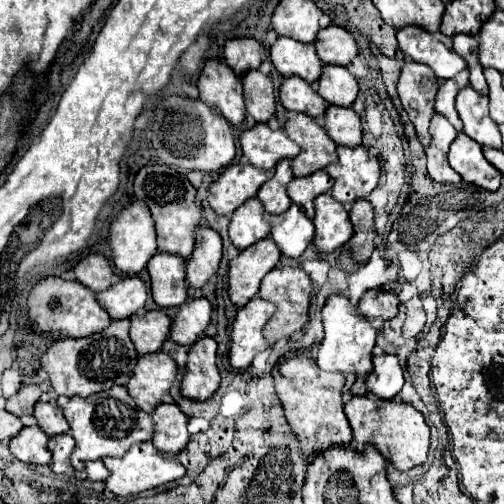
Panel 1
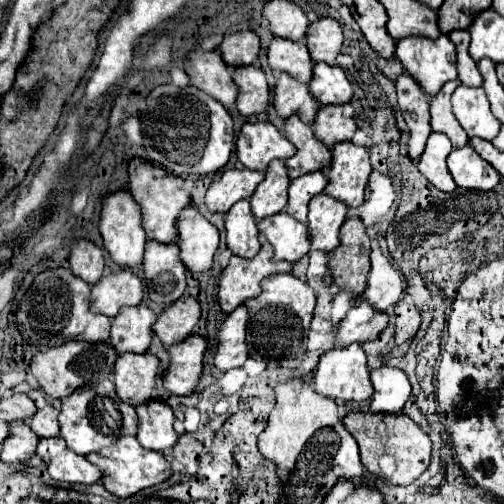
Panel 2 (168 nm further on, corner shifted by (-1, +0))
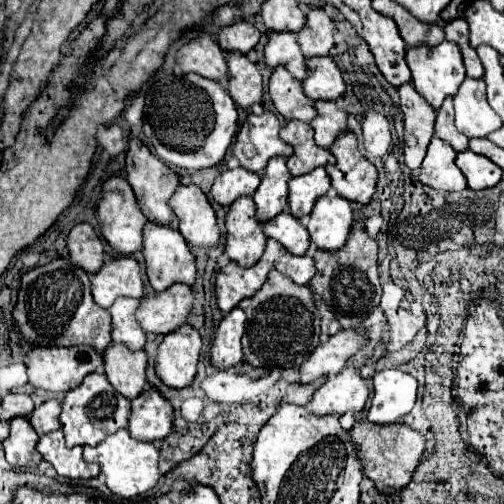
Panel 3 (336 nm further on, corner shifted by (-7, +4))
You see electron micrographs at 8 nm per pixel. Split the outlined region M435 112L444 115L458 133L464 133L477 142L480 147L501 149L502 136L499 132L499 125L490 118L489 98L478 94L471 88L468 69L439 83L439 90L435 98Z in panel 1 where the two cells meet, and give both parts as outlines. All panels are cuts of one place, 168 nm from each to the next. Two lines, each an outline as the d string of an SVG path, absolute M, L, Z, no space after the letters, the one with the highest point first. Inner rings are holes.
M468 69L459 72L453 78L441 81L435 98L435 112L444 115L445 119L451 122L453 128L456 128L458 133L462 133L463 123L461 123L461 118L455 108L455 100L458 92L466 88L466 86L469 86Z
M470 85L466 86L458 92L455 108L463 123L462 133L480 147L501 149L502 136L499 125L490 118L487 96L478 94Z

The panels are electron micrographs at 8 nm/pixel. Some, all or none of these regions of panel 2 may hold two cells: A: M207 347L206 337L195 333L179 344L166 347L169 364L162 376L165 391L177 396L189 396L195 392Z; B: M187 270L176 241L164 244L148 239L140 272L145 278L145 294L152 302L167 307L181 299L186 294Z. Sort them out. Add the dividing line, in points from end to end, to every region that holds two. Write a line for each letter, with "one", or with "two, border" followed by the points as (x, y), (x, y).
A: one
B: one

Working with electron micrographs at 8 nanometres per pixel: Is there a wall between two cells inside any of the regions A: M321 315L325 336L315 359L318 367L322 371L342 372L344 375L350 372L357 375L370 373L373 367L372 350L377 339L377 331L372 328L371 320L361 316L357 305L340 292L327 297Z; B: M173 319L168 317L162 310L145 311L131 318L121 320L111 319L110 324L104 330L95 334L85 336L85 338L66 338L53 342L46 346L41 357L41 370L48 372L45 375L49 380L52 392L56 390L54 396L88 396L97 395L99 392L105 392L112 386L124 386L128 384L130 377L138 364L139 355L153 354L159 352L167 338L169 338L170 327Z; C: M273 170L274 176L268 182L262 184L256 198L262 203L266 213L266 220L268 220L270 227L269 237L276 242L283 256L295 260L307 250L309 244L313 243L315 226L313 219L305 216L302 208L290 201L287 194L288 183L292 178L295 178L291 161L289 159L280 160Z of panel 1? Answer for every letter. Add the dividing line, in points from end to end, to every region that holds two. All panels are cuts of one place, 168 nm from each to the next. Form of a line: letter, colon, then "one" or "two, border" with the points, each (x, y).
A: one
B: two, border (131, 318), (128, 334), (139, 354)
C: two, border (293, 203), (280, 213), (268, 212), (266, 214)

